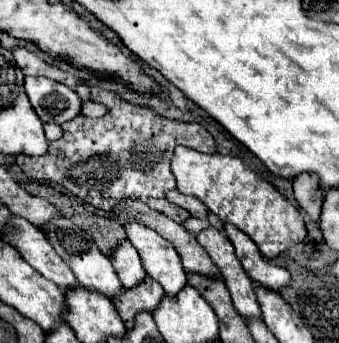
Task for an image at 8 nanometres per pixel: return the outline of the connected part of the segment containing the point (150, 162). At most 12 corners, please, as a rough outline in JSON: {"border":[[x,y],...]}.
{"border":[[101,87],[29,179],[103,211],[123,199],[185,223],[165,199],[179,145],[215,153],[199,123],[169,121]]}

